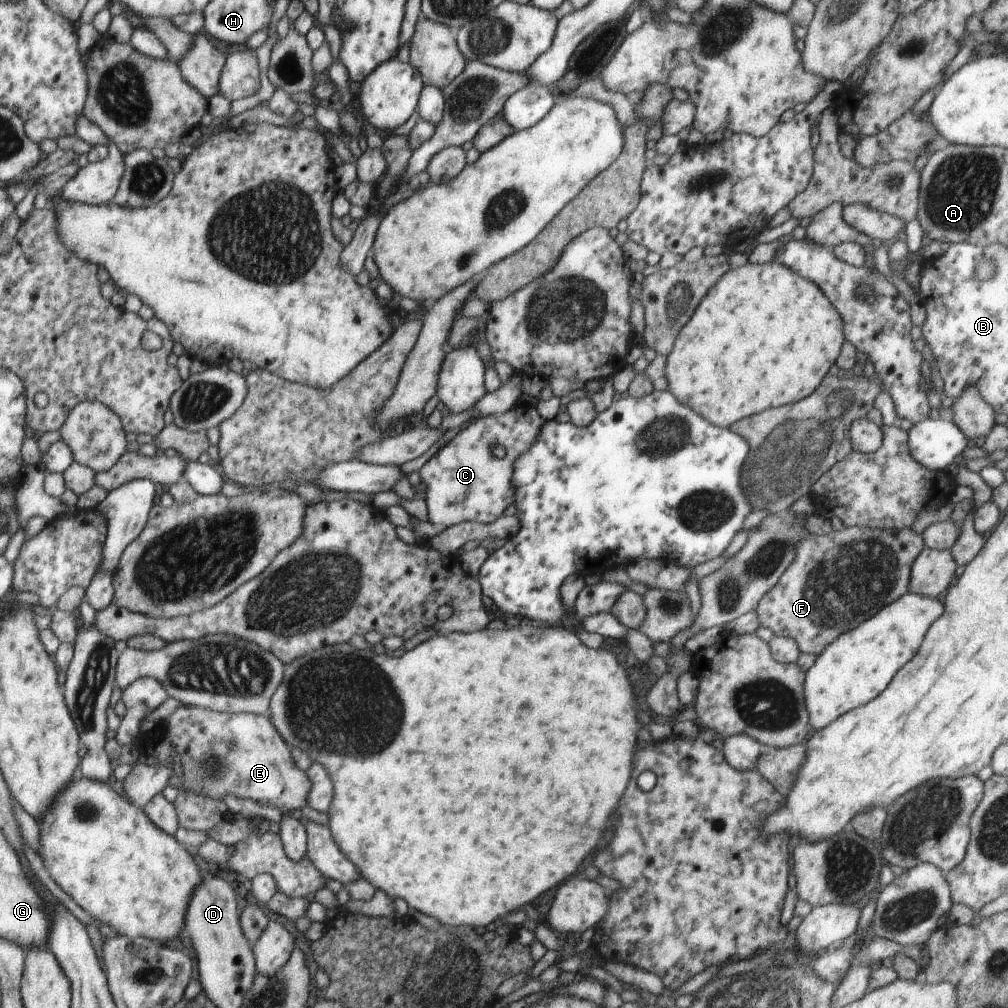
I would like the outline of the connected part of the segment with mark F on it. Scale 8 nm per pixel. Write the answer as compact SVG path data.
M869 526L844 527L841 531L820 536L818 546L814 548L814 536L807 534L796 545L796 556L792 564L784 571L778 582L761 599L757 599L755 611L759 624L772 630L774 636L792 637L802 653L817 657L833 640L842 633L855 629L866 618L880 612L890 602L898 600L909 592L911 568L920 551L925 547L922 534L904 529L873 529Z

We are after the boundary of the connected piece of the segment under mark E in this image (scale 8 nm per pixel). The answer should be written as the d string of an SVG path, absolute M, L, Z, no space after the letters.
M202 707L179 708L163 721L170 734L172 749L183 758L184 775L180 777L183 789L215 799L225 794L252 798L261 805L275 806L282 813L301 810L307 805L311 780L307 771L296 766L292 750L280 736L269 716L254 713L217 713Z

